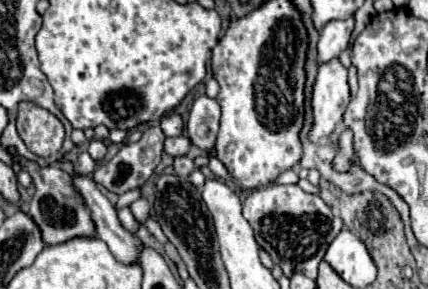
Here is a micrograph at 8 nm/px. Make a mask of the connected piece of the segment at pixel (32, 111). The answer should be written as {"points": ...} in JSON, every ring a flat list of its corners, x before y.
{"points":[[32,101,20,103,16,127,26,147,40,157,50,157,62,147,64,127,60,119]]}

